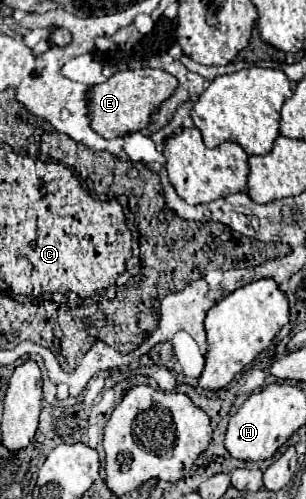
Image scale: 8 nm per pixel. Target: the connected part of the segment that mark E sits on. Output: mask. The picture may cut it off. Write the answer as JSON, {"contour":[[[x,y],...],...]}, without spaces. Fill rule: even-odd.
{"contour":[[[126,69],[118,71],[112,77],[108,77],[104,83],[92,85],[86,101],[88,101],[88,117],[90,127],[106,137],[122,137],[134,131],[144,129],[148,125],[148,117],[164,97],[172,95],[172,89],[176,89],[176,77],[162,69]]]}

